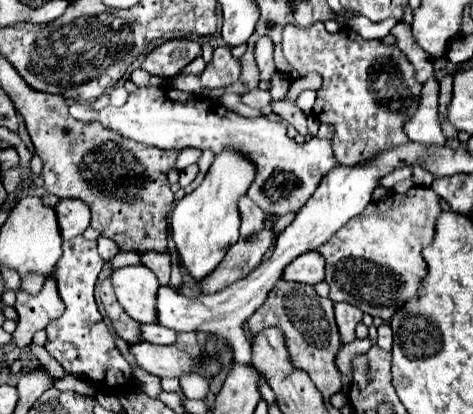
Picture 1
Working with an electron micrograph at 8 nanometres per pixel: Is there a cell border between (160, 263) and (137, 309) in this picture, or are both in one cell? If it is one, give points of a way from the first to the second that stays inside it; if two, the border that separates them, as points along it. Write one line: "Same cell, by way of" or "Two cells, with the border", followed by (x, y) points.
Two cells, with the border (142, 263), (147, 268), (149, 268), (151, 272), (155, 273), (155, 276), (157, 277), (160, 286)

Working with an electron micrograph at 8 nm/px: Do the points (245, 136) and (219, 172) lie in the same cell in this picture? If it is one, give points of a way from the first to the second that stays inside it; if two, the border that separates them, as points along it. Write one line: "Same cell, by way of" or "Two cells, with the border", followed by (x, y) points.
Two cells, with the border (212, 154), (218, 154), (224, 147), (233, 147), (238, 151), (244, 152), (253, 160), (257, 167), (257, 173), (255, 180), (249, 186), (248, 195)

